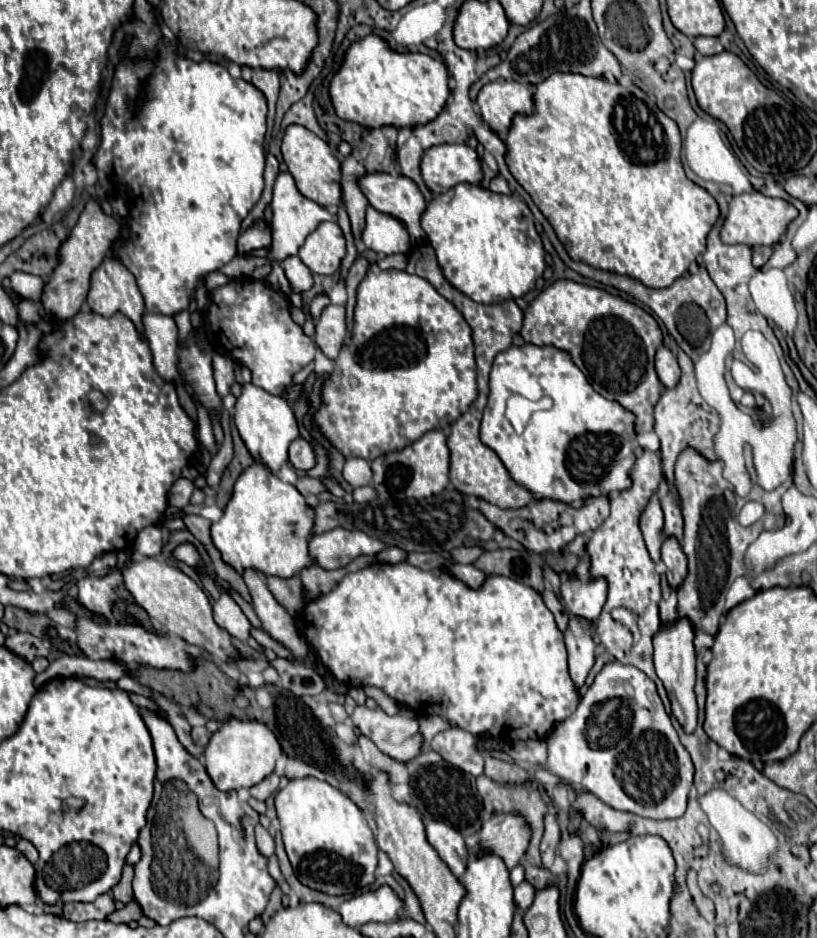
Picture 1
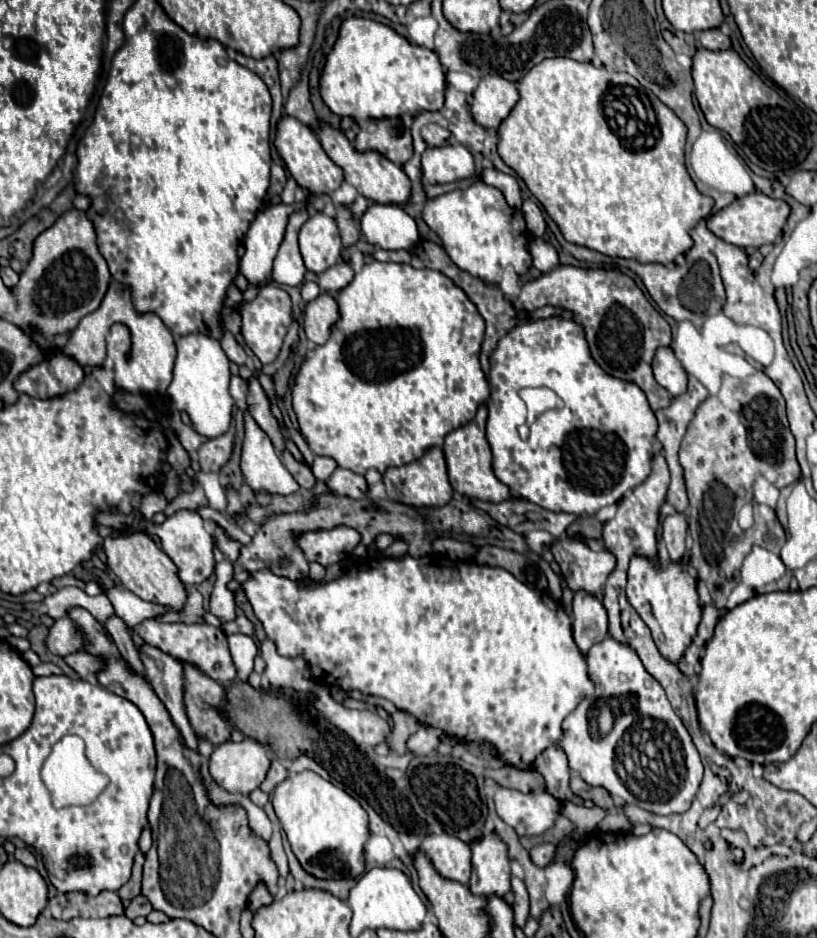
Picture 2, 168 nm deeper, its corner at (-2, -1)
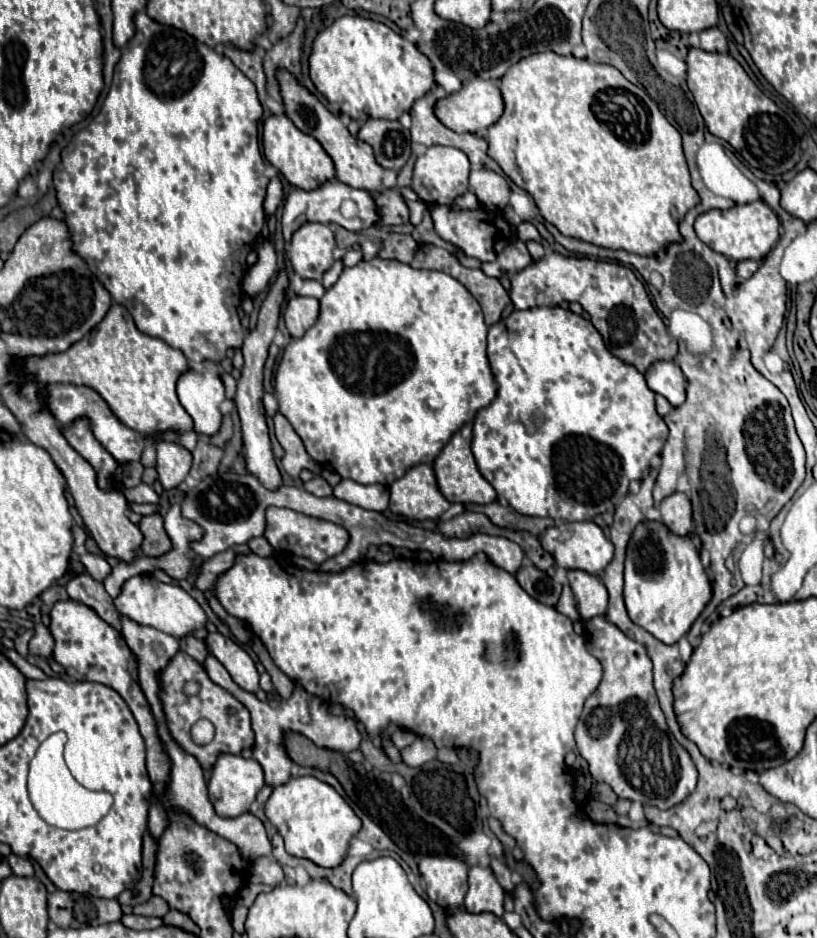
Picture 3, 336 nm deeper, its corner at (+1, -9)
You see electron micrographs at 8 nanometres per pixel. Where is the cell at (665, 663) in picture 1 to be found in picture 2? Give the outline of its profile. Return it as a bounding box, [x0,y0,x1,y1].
[626,556,702,662]

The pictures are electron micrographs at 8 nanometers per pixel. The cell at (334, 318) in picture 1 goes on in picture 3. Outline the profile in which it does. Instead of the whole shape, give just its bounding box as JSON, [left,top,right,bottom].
[285,296,319,338]

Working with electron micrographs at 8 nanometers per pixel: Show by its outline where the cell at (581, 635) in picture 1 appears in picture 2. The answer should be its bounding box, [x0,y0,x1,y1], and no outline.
[572,590,608,652]

